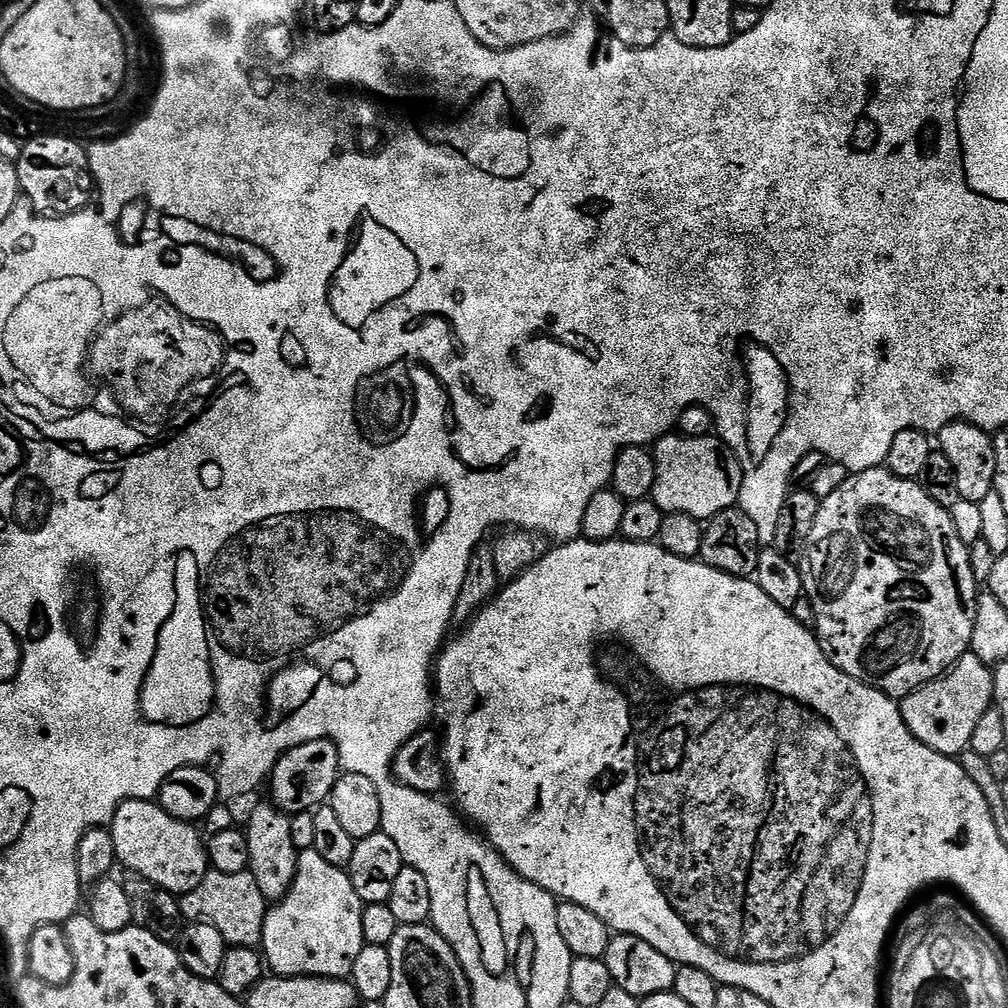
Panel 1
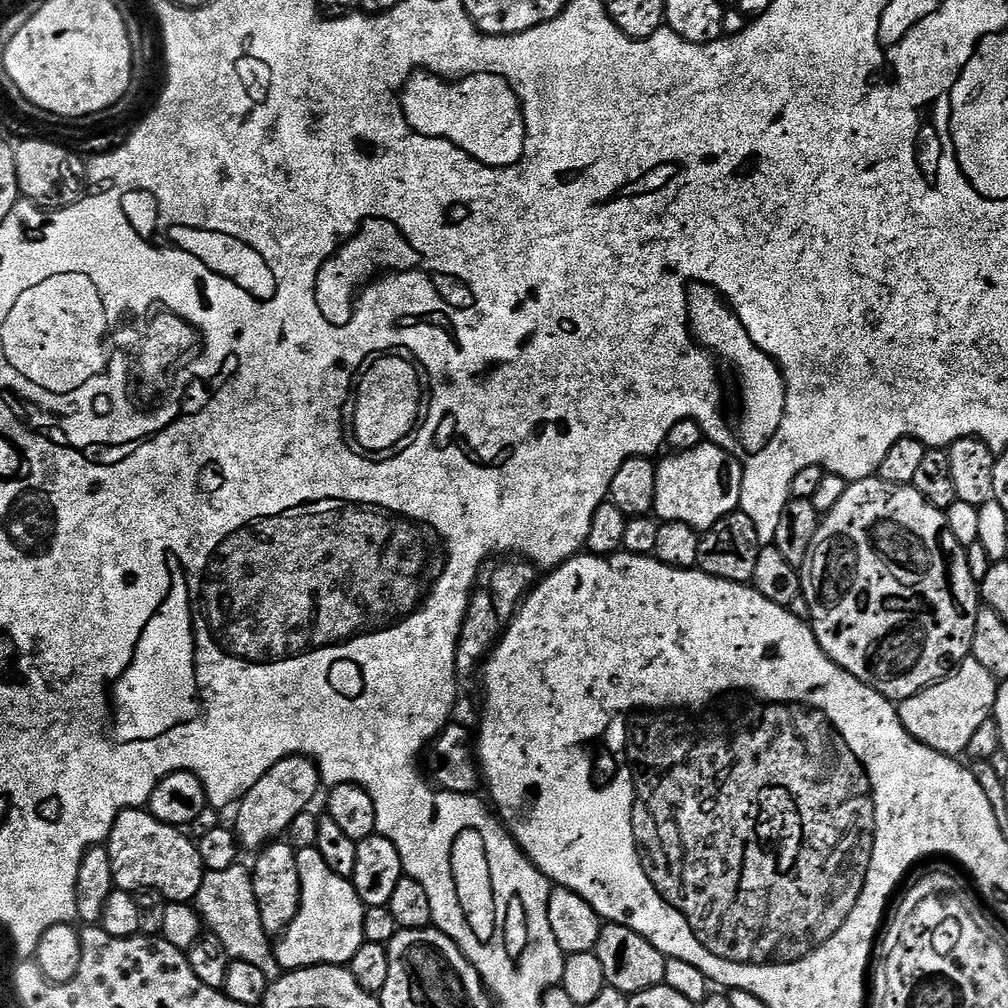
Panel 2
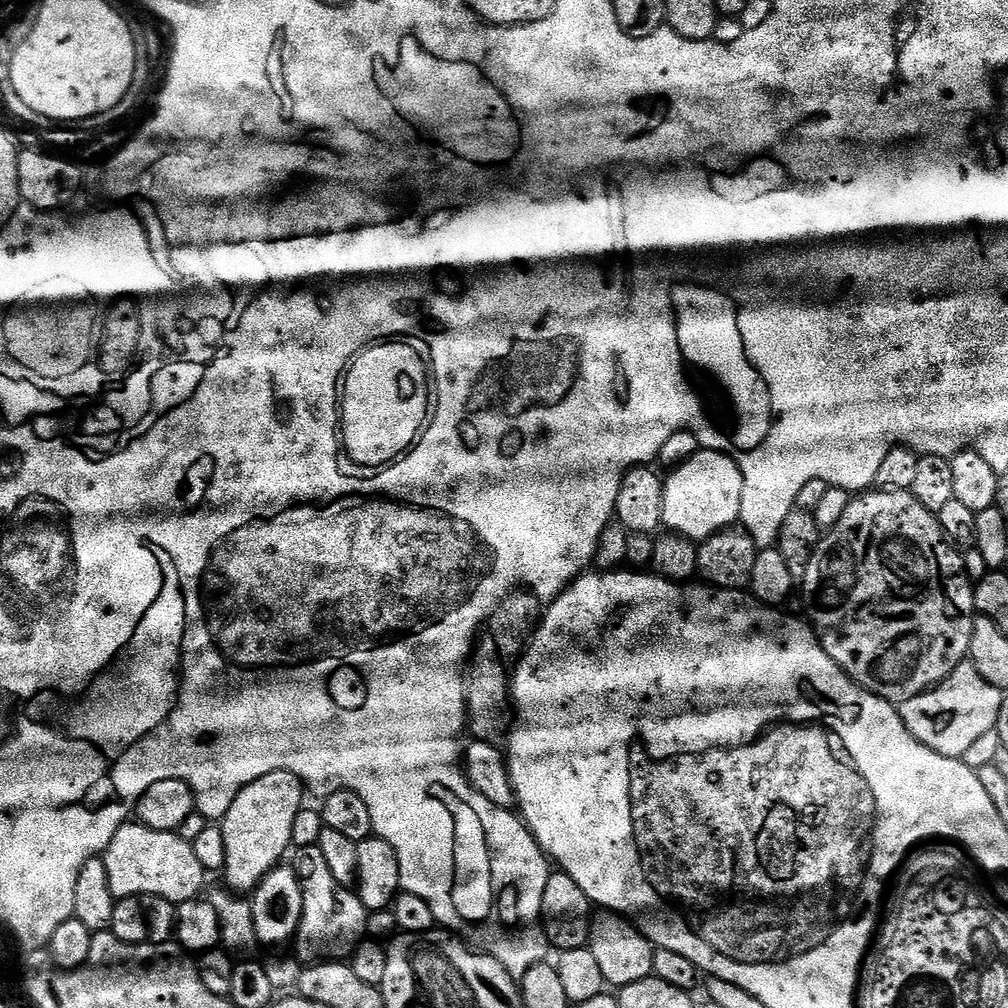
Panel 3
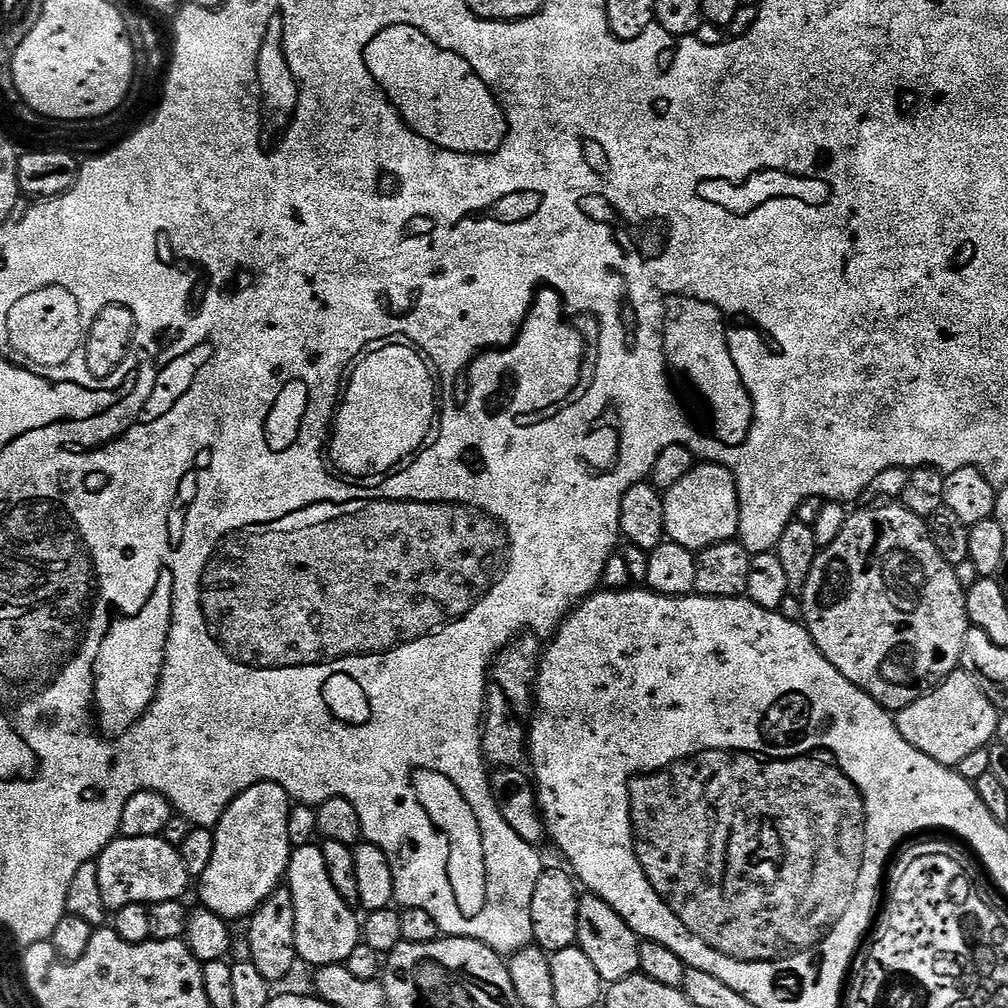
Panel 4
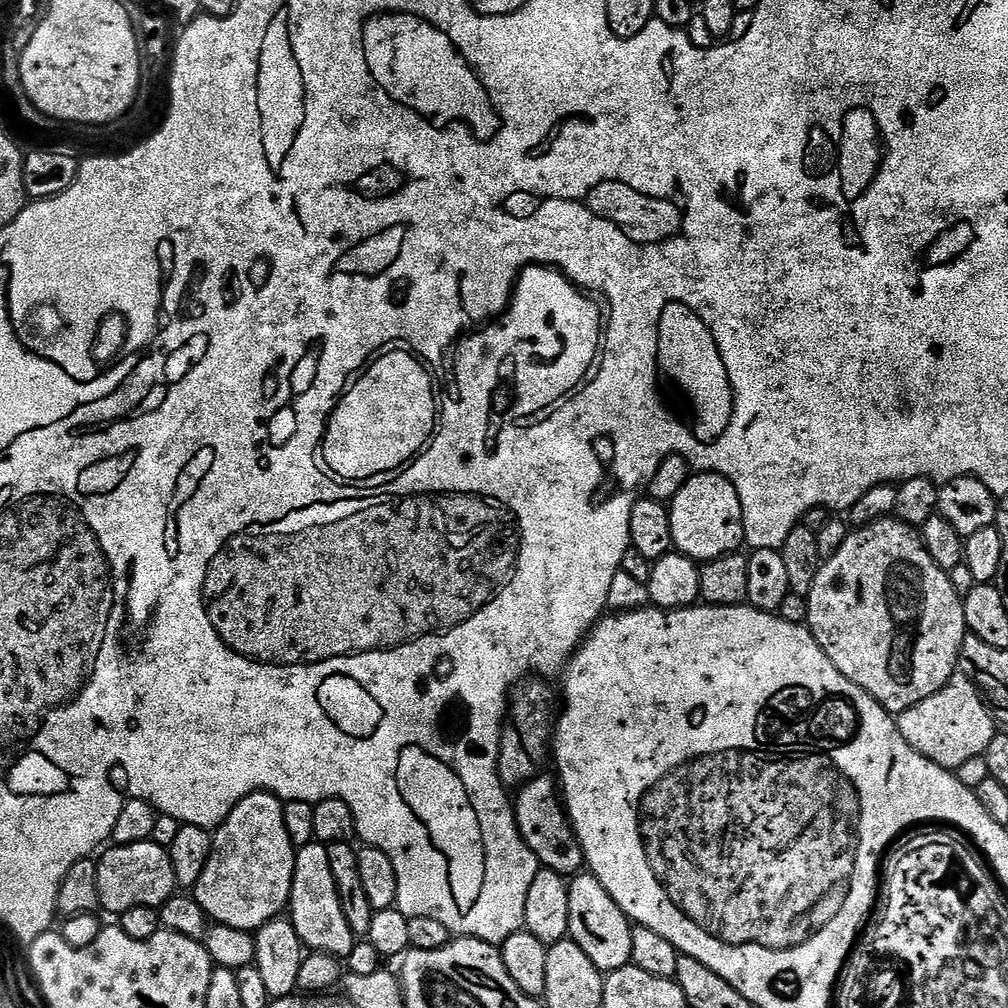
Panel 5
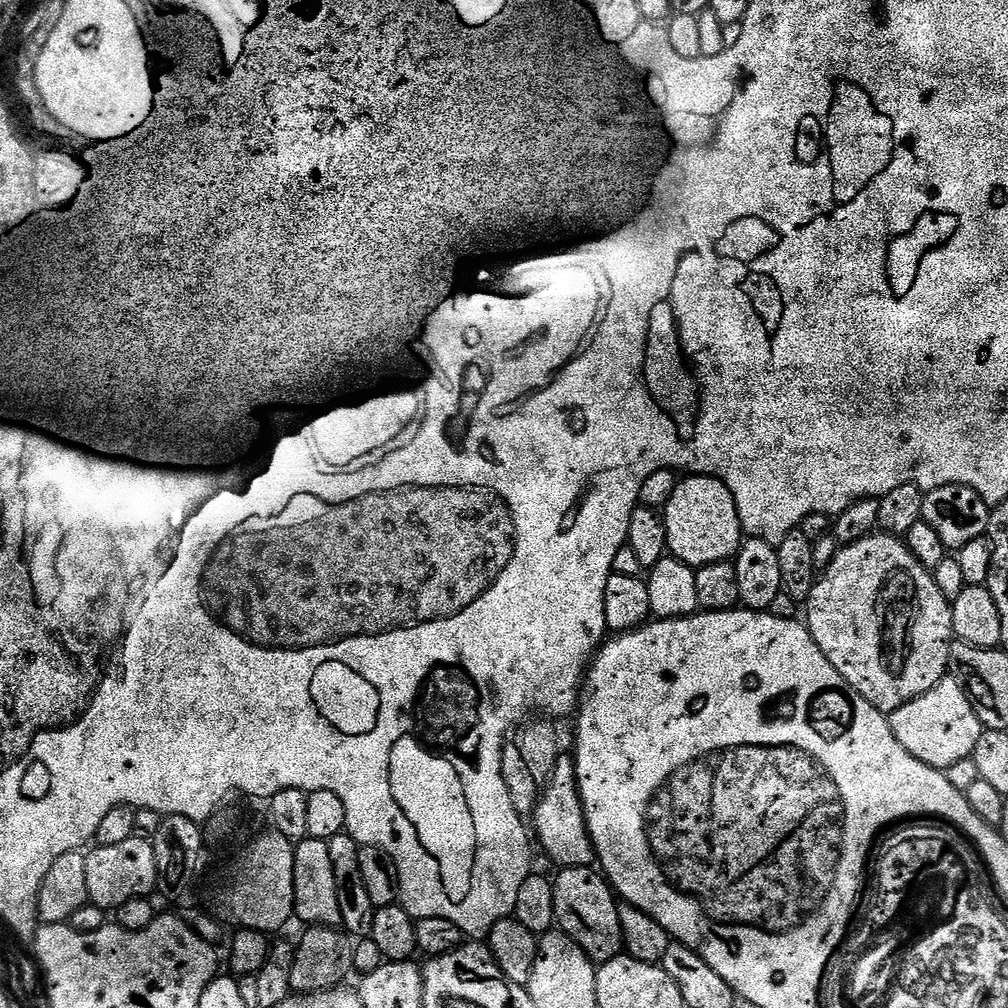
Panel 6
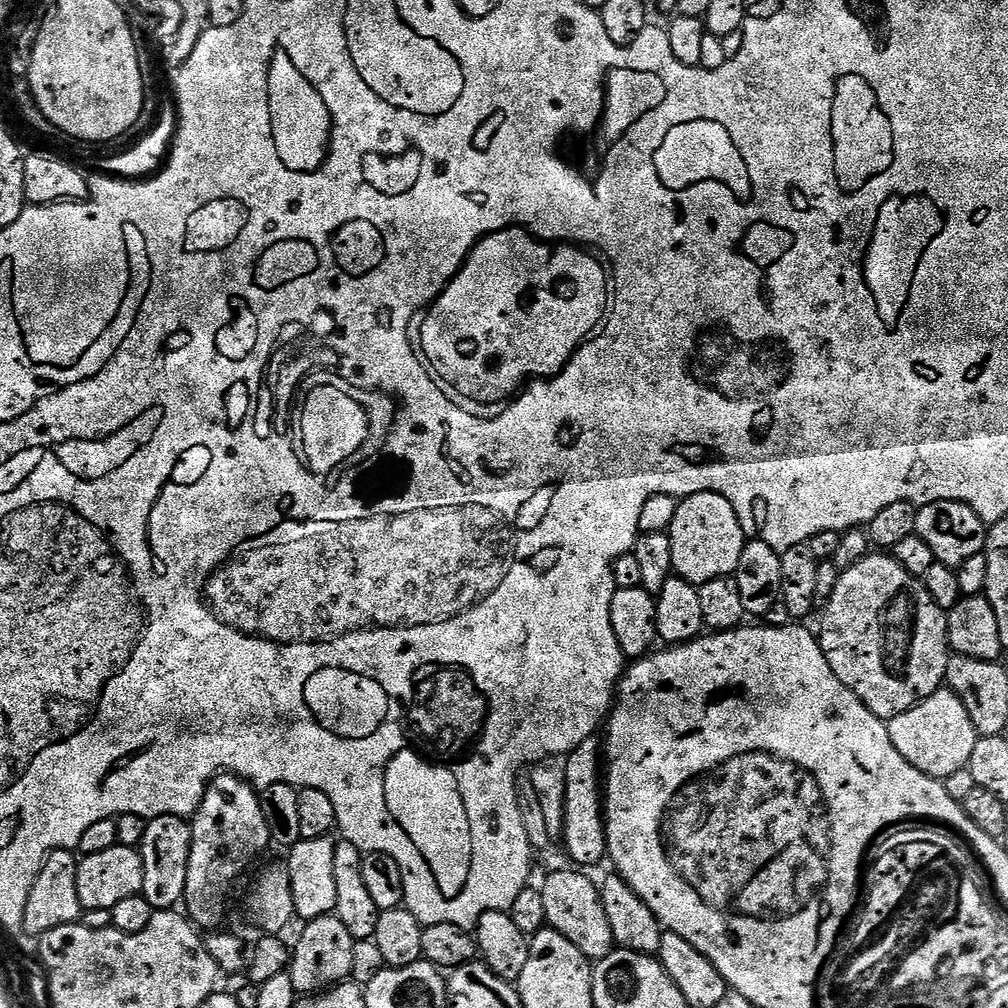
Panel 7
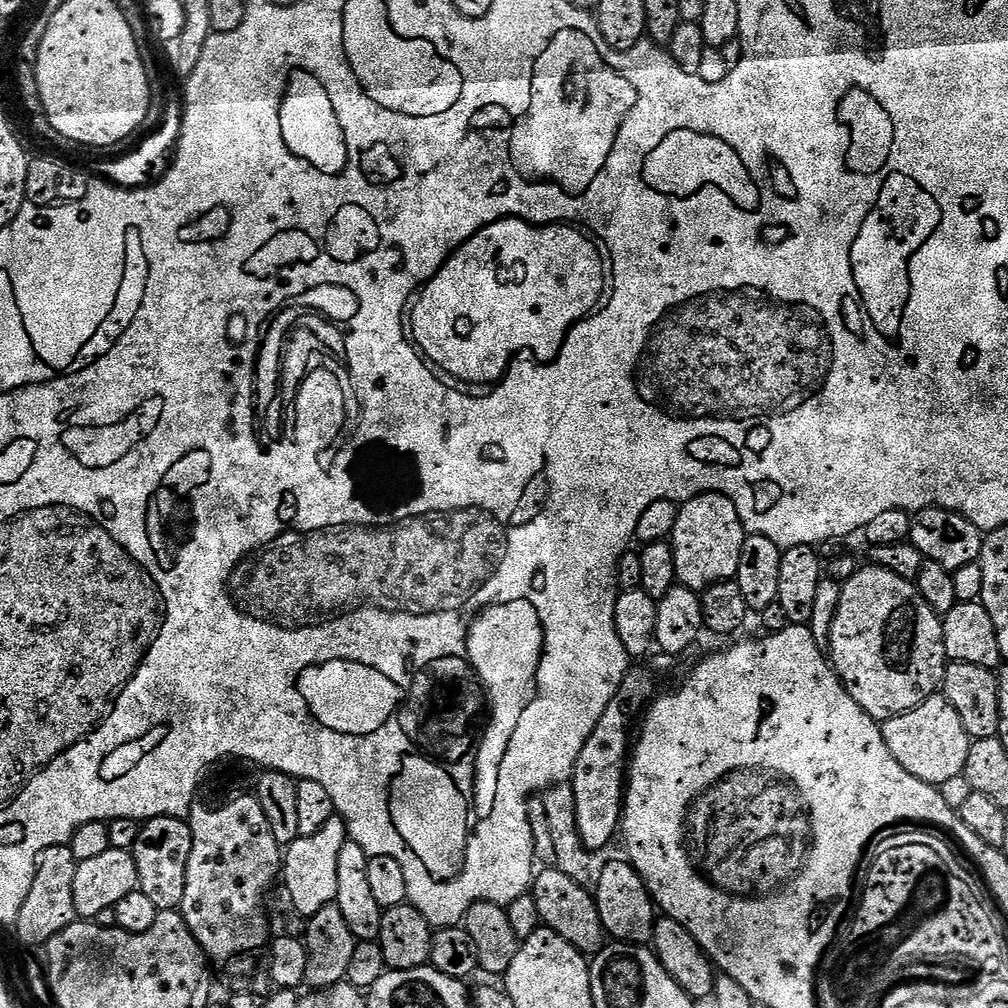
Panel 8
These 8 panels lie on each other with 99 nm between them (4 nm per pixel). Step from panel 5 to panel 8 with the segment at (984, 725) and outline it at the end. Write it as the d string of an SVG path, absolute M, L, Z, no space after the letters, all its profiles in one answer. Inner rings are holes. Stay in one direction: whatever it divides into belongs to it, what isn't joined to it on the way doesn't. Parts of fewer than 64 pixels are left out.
M943 695L929 696L914 710L883 721L882 727L886 746L890 746L890 754L894 754L902 770L914 774L914 778L939 786L950 782L950 778L964 775L973 739L962 724L958 710L954 710L954 706L950 706Z

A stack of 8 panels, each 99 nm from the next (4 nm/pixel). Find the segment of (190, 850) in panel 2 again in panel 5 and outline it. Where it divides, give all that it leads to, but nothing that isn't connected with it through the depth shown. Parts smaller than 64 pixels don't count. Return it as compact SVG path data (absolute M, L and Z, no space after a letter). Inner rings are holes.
M143 840L137 844L118 844L109 847L104 857L99 857L98 898L103 911L119 914L126 910L134 910L134 906L150 906L159 909L161 904L177 895L174 868L168 857L168 849L156 845L151 840Z

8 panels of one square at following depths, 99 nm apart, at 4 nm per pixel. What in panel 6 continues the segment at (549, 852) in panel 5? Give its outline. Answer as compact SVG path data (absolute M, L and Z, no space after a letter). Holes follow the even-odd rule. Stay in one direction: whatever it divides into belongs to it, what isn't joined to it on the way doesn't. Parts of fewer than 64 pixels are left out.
M565 756L559 760L550 783L543 789L539 806L532 819L534 834L545 852L565 868L588 868L595 865L596 852L589 838L588 823L585 821L584 807L581 804L579 783L574 779L574 762Z

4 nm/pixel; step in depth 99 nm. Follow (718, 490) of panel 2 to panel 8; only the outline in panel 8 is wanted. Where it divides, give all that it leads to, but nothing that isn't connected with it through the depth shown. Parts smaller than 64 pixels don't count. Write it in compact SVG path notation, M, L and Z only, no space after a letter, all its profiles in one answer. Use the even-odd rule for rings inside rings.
M707 492L683 501L679 510L670 537L677 581L697 594L715 584L735 581L746 529L734 502L717 492Z

